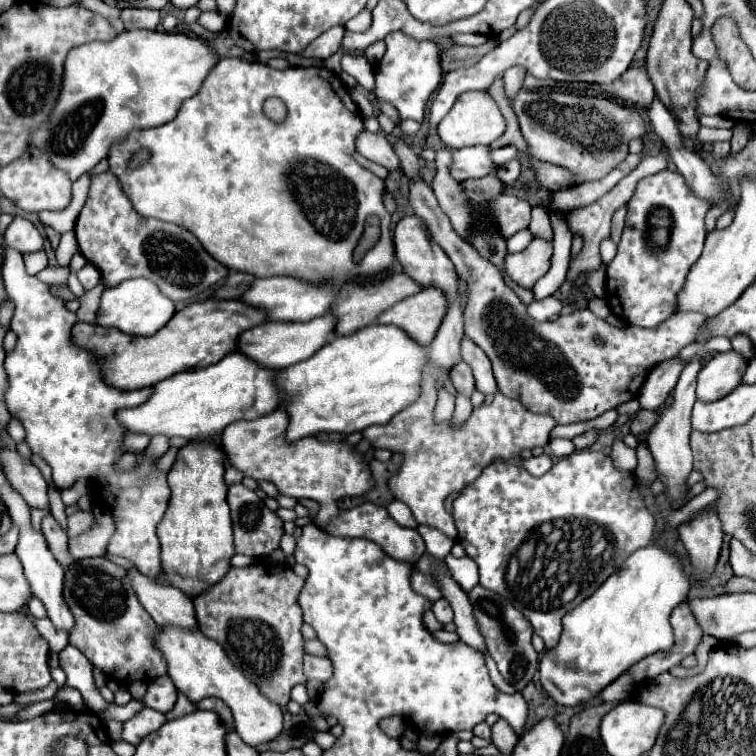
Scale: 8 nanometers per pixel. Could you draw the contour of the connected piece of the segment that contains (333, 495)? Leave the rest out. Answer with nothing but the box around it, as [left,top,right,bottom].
[221,409,371,529]

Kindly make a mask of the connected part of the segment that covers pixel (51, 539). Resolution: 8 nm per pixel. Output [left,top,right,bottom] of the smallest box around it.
[41,513,73,565]

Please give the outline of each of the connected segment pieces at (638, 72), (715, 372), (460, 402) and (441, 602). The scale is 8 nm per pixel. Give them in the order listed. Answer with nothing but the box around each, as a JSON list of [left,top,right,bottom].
[[603,67,655,109],[697,351,747,403],[453,391,473,423],[431,599,453,625]]

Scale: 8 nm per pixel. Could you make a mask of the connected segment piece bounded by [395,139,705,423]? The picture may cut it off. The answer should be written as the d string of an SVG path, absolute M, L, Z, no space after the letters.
M399 139L395 143L395 153L401 159L405 177L409 179L409 205L427 225L433 241L441 245L453 261L457 275L469 285L465 335L473 339L491 359L497 387L505 397L521 401L531 413L551 415L557 423L591 421L637 397L647 373L657 365L657 361L675 357L695 339L699 325L705 321L699 313L675 313L663 321L663 325L653 329L631 325L617 329L589 309L575 309L561 315L555 323L533 321L527 315L525 303L503 281L501 271L481 259L477 249L461 241L461 237L453 231L449 217L441 211L431 187L423 183L415 151Z

